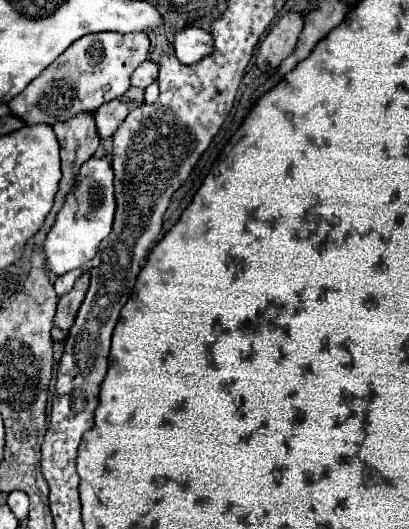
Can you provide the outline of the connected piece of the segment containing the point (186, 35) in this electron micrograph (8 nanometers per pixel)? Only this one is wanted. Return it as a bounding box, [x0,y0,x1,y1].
[175,26,213,66]

